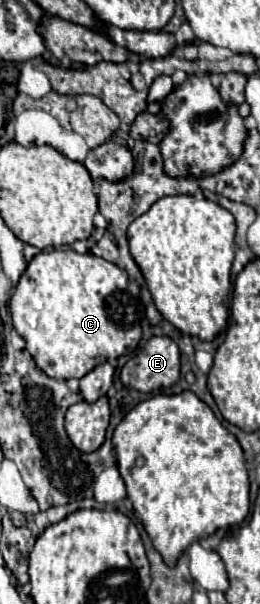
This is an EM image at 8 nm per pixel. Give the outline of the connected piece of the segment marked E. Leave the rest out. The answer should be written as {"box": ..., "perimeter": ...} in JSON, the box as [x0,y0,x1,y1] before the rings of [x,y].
{"box":[121,337,179,393],"perimeter":[[[151,337],[123,365],[121,383],[141,393],[171,387],[179,379],[179,349],[169,337]]]}

